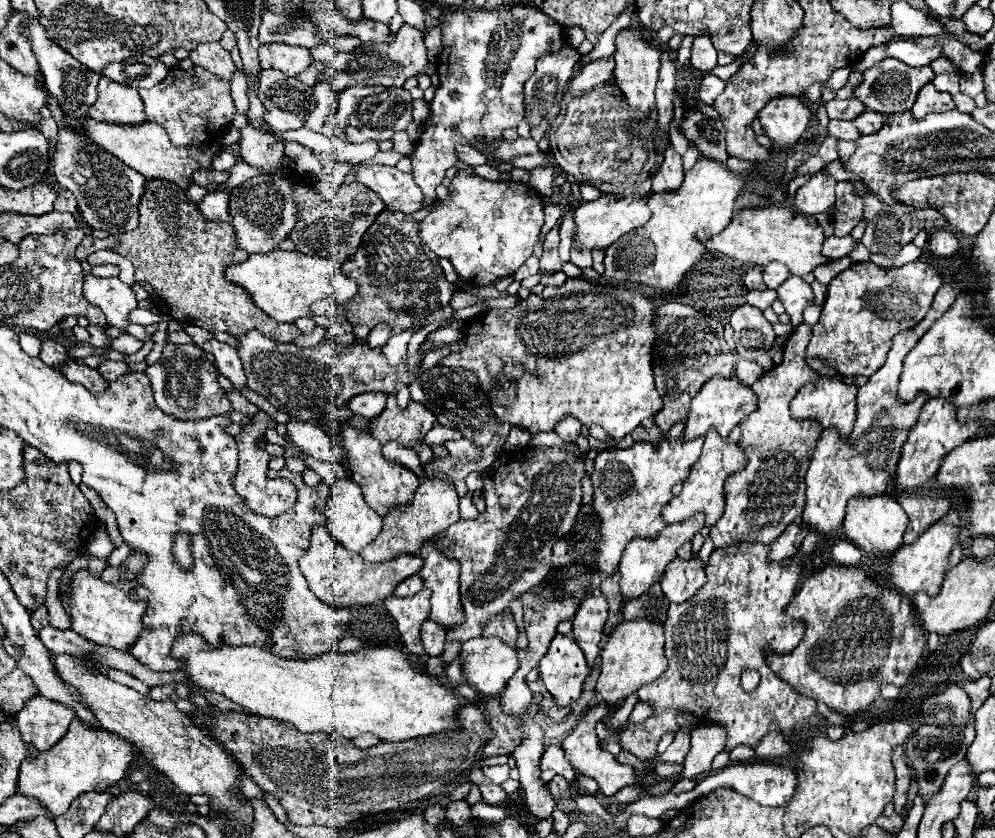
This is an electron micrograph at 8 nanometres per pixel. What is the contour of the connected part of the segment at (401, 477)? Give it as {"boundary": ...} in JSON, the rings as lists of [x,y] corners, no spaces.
{"boundary":[[[343,424],[340,427],[340,433],[335,437],[344,437],[344,455],[348,459],[348,469],[352,473],[352,481],[356,481],[364,493],[366,503],[380,515],[388,515],[392,511],[392,507],[404,507],[412,503],[414,491],[420,483],[420,479],[406,467],[398,467],[398,465],[390,465],[382,459],[380,453],[380,441],[376,441],[368,431],[350,427],[348,424]]]}

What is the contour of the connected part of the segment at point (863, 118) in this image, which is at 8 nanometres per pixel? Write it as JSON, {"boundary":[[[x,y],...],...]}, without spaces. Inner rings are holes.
{"boundary":[[[868,109],[854,119],[854,125],[856,125],[856,127],[860,129],[860,133],[864,133],[864,135],[880,129],[882,123],[884,123],[884,115],[880,115],[880,113],[876,113],[876,111],[868,111]]]}

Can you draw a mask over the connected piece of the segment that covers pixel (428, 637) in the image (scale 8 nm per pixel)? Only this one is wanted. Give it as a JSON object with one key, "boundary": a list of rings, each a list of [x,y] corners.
{"boundary":[[[428,619],[428,621],[424,621],[420,635],[422,635],[424,651],[428,655],[434,655],[434,657],[442,655],[442,651],[444,651],[444,637],[446,637],[446,631],[444,631],[442,625],[438,625],[436,621]]]}

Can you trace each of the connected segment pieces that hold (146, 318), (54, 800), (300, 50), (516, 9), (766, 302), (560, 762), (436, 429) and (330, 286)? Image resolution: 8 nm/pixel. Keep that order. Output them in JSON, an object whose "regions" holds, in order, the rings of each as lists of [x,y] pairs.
{"regions":[[[[136,309],[134,313],[132,313],[132,321],[134,323],[138,323],[138,325],[144,325],[144,327],[148,327],[148,325],[158,325],[160,321],[162,321],[162,313],[152,313],[152,311],[148,311],[148,309]]],[[[74,719],[68,727],[68,733],[52,749],[22,763],[16,793],[36,799],[52,817],[58,817],[66,813],[68,805],[78,795],[88,791],[106,791],[110,785],[120,781],[134,757],[136,751],[126,739],[120,739],[104,729],[88,729]]],[[[272,43],[272,45],[260,45],[258,53],[262,69],[276,69],[286,77],[296,77],[312,63],[310,51],[304,47]]],[[[500,5],[490,11],[450,9],[442,13],[440,23],[442,23],[442,41],[444,41],[444,51],[438,61],[440,85],[430,103],[432,113],[424,123],[424,131],[416,143],[414,153],[410,155],[412,175],[418,187],[422,189],[426,203],[436,199],[436,187],[442,183],[446,169],[454,167],[460,161],[456,153],[456,145],[470,146],[491,158],[494,147],[502,141],[500,133],[508,127],[516,127],[524,117],[522,85],[534,73],[536,59],[540,57],[540,53],[558,51],[564,47],[562,27],[556,25],[556,21],[552,21],[540,9],[530,5]]],[[[772,289],[750,291],[746,295],[746,303],[752,305],[752,307],[756,307],[756,309],[760,309],[760,311],[766,311],[774,303],[774,299],[776,299],[776,291],[772,291]]],[[[548,745],[544,749],[544,755],[540,759],[540,769],[552,769],[556,775],[562,775],[568,781],[574,781],[576,771],[572,769],[572,765],[568,765],[568,761],[564,759],[564,751],[558,745]]],[[[438,421],[434,423],[434,427],[426,433],[426,437],[424,437],[424,443],[426,445],[442,445],[442,443],[446,443],[448,439],[460,439],[462,437],[462,433],[456,433],[456,429],[444,429],[444,425],[440,425]]],[[[274,249],[266,255],[250,255],[244,263],[230,265],[226,269],[226,279],[242,285],[252,301],[280,323],[294,323],[298,317],[312,315],[310,305],[318,299],[332,297],[336,303],[348,303],[358,293],[356,281],[346,277],[334,259],[316,259],[282,249]]]]}

